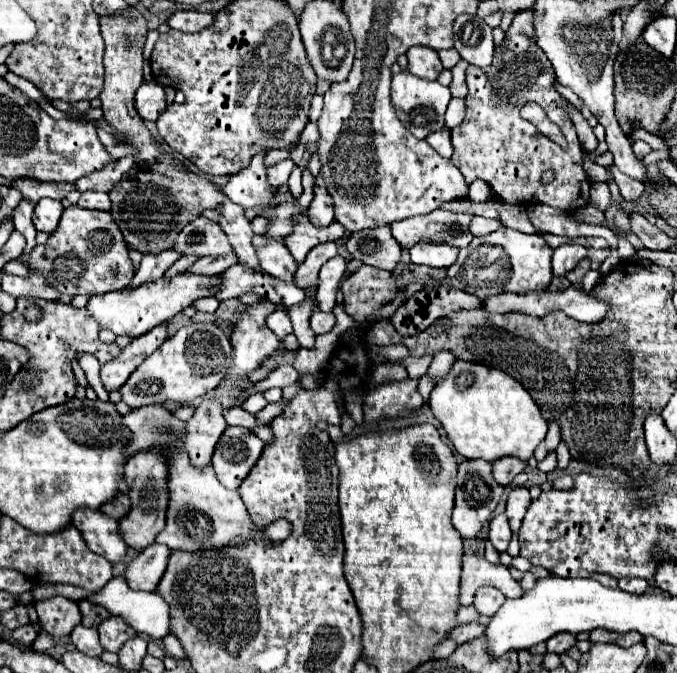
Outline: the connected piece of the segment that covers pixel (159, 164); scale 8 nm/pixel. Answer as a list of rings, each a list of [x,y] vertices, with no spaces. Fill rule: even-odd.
[[[126,7],[116,13],[108,13],[100,17],[100,29],[102,37],[106,41],[106,53],[104,53],[104,89],[100,93],[104,119],[108,125],[116,129],[118,137],[124,137],[130,145],[134,145],[138,151],[134,155],[136,167],[134,173],[126,173],[122,181],[110,191],[112,201],[112,217],[118,223],[126,243],[138,251],[146,253],[162,253],[172,247],[172,241],[176,237],[162,237],[162,235],[174,235],[178,233],[186,223],[194,221],[198,215],[202,215],[206,209],[218,209],[228,197],[224,191],[208,181],[204,175],[188,171],[178,159],[174,159],[170,153],[166,153],[156,139],[146,129],[144,121],[138,117],[132,97],[142,77],[142,47],[146,39],[146,19],[134,9]]]

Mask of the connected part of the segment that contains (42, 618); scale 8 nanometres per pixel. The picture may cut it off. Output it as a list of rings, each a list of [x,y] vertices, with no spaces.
[[[50,597],[44,601],[36,601],[38,625],[50,633],[52,637],[70,635],[76,625],[80,625],[78,603],[66,597]]]

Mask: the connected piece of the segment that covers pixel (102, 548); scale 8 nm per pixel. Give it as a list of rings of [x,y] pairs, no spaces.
[[[80,509],[72,519],[72,525],[82,533],[90,551],[106,557],[110,563],[124,561],[128,545],[120,533],[120,527],[104,513],[92,513],[92,509]]]

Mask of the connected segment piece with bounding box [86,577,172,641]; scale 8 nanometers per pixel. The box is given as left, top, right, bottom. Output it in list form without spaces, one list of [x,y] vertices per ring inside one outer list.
[[[112,577],[102,589],[92,591],[86,599],[96,605],[102,605],[110,615],[122,617],[138,633],[148,633],[148,637],[152,637],[154,641],[160,641],[166,635],[170,635],[170,619],[172,617],[170,617],[170,605],[164,601],[164,597],[156,591],[150,591],[150,593],[132,591],[124,577]]]

